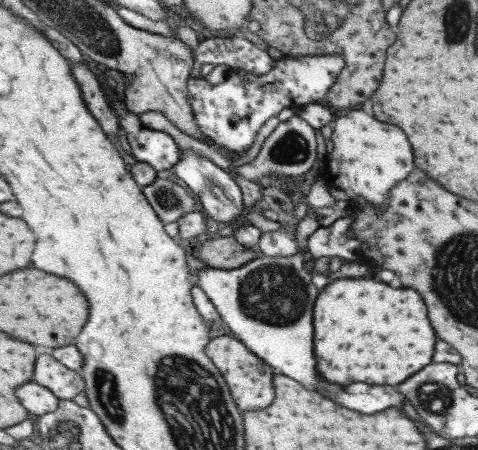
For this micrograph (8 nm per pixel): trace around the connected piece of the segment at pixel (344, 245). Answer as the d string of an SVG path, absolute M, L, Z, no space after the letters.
M349 215L340 217L328 227L318 228L309 238L307 252L310 252L313 259L338 256L342 260L354 260L360 240L350 238L346 234L351 229L352 221L353 218Z

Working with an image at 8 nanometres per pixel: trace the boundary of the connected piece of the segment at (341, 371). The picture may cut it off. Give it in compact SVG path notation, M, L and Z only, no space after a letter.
M348 278L348 280L336 280L320 292L320 302L316 302L316 346L320 346L320 370L324 370L324 378L328 378L328 382L332 384L348 386L352 382L366 382L370 386L386 386L386 384L396 386L432 362L434 344L436 344L436 332L428 320L426 306L418 296L418 292L412 288L392 288L384 282L368 280L368 278Z

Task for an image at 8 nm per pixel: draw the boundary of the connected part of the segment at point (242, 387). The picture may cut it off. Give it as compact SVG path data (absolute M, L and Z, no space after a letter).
M233 334L218 336L208 345L208 354L225 374L242 410L264 410L274 404L277 397L275 376L278 373L260 355L252 352L246 342Z

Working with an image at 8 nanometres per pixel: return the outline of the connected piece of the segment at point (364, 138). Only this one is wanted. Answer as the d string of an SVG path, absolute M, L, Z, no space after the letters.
M362 109L345 113L334 122L332 129L334 148L326 155L324 171L327 184L353 198L363 196L367 203L383 209L387 205L390 189L414 170L412 146L406 134L398 126L378 122Z

